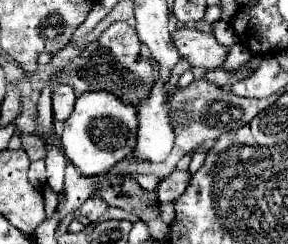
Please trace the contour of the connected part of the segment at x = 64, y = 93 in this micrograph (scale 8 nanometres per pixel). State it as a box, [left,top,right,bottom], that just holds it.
[53,86,75,122]

